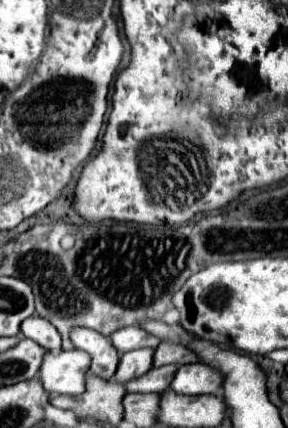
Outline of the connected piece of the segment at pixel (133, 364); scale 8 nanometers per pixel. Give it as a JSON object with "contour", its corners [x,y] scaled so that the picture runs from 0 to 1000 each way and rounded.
{"contour":[[[483,813],[483,818],[434,822],[420,832],[406,869],[399,869],[406,893],[434,897],[462,883],[497,879],[524,860],[524,846],[531,846],[531,813]]]}

